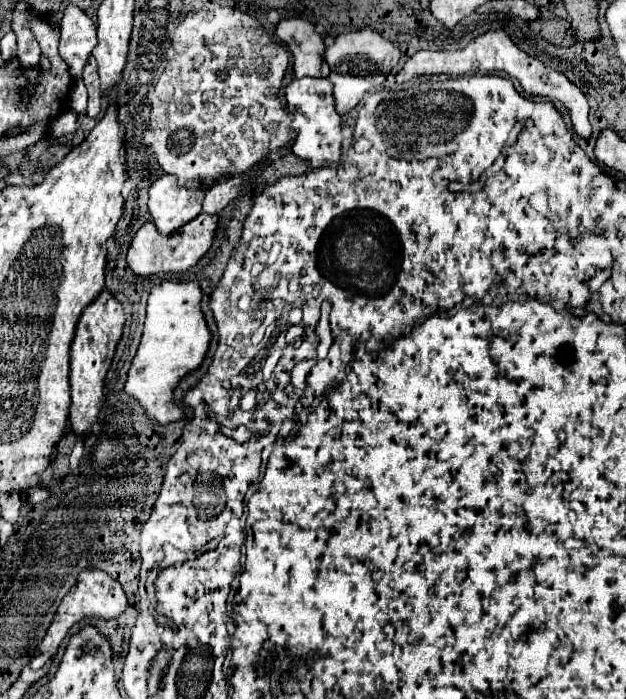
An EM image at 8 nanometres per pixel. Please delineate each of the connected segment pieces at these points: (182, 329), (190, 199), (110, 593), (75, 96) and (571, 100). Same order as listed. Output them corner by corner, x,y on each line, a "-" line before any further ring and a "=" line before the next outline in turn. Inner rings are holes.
163,282
149,294
145,330
129,370
125,392
135,396
147,410
147,416
159,424
183,418
183,408
175,404
173,392
187,374
203,364
209,350
211,332
201,310
201,298
203,292
197,282
=
171,174
161,176
149,190
149,212
151,218
161,234
177,232
177,228
183,228
189,220
197,218
201,214
201,204
205,198
205,190
189,190
177,184
177,178
=
85,570
85,572
81,572
77,586
63,598
63,602
61,602
57,614
55,614
53,624
49,626
43,642
39,644
39,652
49,652
49,650
57,652
59,644
67,636
69,628
75,626
77,622
81,622
85,618
111,620
111,618
121,616
125,612
125,608
127,608
127,596
125,596
125,592
123,592
123,588
121,588
121,584
117,580
113,580
111,576
107,576
101,570
=
82,79
75,83
69,94
69,108
80,114
86,111
88,92
=
491,30
477,40
473,40
467,48
457,50
457,52
431,52
431,50
421,50
413,58
407,60
403,70
397,74
397,82
405,84
417,76
433,76
433,74
449,74
449,76
463,76
463,74
485,74
485,72
505,72
511,78
517,78
523,86
523,90
531,96
541,96
549,100
559,100
565,104
565,108
571,114
573,128
581,138
591,136
591,124
589,124
589,102
585,94
567,80
561,72
545,66
537,58
529,56
527,52
519,50
513,40
503,32
503,30

